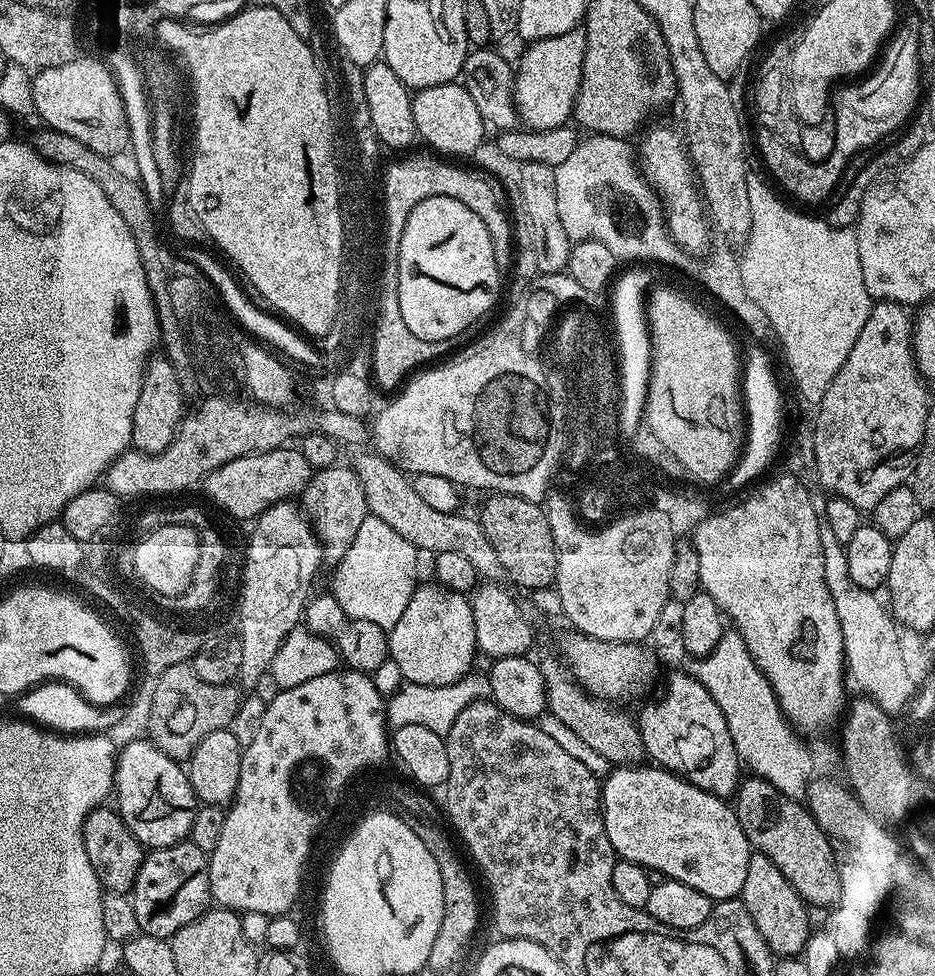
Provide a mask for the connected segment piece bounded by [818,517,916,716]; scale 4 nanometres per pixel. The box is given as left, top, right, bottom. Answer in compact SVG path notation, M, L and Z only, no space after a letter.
M821 517L819 542L823 552L823 580L830 590L831 602L842 629L843 650L847 679L887 714L894 716L909 705L916 692L916 683L908 677L902 653L898 626L885 603L879 600L877 593L857 586L847 569L844 545L836 538L830 523Z

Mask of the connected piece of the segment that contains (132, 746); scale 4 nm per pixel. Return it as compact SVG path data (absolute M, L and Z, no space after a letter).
M148 738L131 741L119 749L114 804L134 838L148 850L185 843L198 809L196 793L181 761L172 760Z

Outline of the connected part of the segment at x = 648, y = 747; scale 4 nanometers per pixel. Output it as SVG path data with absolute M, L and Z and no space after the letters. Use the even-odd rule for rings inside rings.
M687 671L670 673L664 693L650 701L635 722L642 736L644 755L655 767L673 772L715 796L735 797L742 779L742 765L730 738L730 728L710 692Z

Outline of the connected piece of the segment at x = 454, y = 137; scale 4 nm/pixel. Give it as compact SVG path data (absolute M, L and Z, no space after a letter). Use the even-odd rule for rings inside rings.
M453 82L419 89L412 97L412 109L416 135L433 148L429 148L433 153L444 158L460 158L456 156L468 156L479 150L486 123L463 83Z

